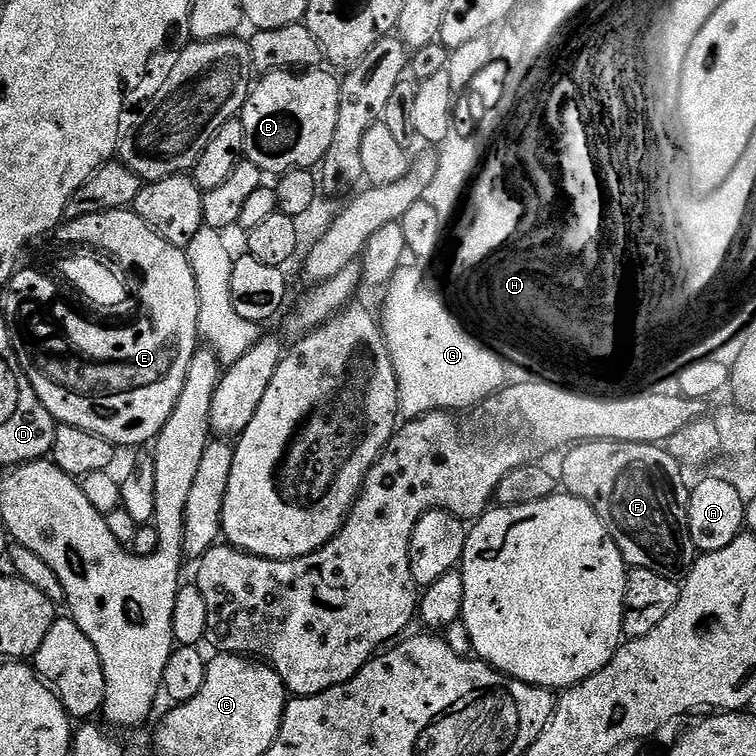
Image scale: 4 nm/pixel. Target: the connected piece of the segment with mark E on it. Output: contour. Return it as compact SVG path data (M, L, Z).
M132 210L86 214L61 223L58 231L64 235L64 240L92 240L92 244L96 244L96 248L104 248L104 252L112 252L112 260L116 260L116 264L120 264L120 268L128 268L128 280L132 280L132 284L136 284L136 292L140 292L140 300L144 300L144 312L140 312L140 328L144 328L144 332L136 332L136 312L128 312L128 316L124 316L124 312L112 312L112 320L108 320L108 316L92 316L92 312L88 312L88 320L84 320L84 316L80 316L80 312L76 312L76 308L64 308L63 302L56 302L56 296L36 296L36 280L24 280L24 276L13 275L10 289L12 288L12 296L16 299L16 313L8 320L13 357L26 383L32 387L34 394L40 399L40 404L46 406L46 410L53 420L60 424L69 424L78 430L86 430L90 434L98 434L110 441L113 446L144 443L147 445L149 442L155 441L162 426L166 426L166 418L170 418L170 414L178 402L178 394L182 394L182 386L186 382L186 370L190 366L192 355L198 350L200 335L198 294L185 249L176 248L158 234L154 234L154 230L150 230L150 226L146 226L146 222L142 222L142 218L138 218L135 211Z

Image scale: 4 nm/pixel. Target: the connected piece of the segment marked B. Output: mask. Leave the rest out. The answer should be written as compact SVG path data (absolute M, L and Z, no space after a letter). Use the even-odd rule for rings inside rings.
M281 70L279 72L269 72L259 77L260 81L255 81L254 87L249 91L248 101L244 107L240 109L239 119L242 122L242 138L244 139L244 155L243 159L254 162L254 166L260 168L261 173L276 172L275 174L283 174L292 168L315 169L320 161L324 159L326 150L330 150L330 141L334 139L334 126L338 122L338 98L340 97L340 80L332 77L328 72L320 72L321 70L304 70L297 74L292 70Z

